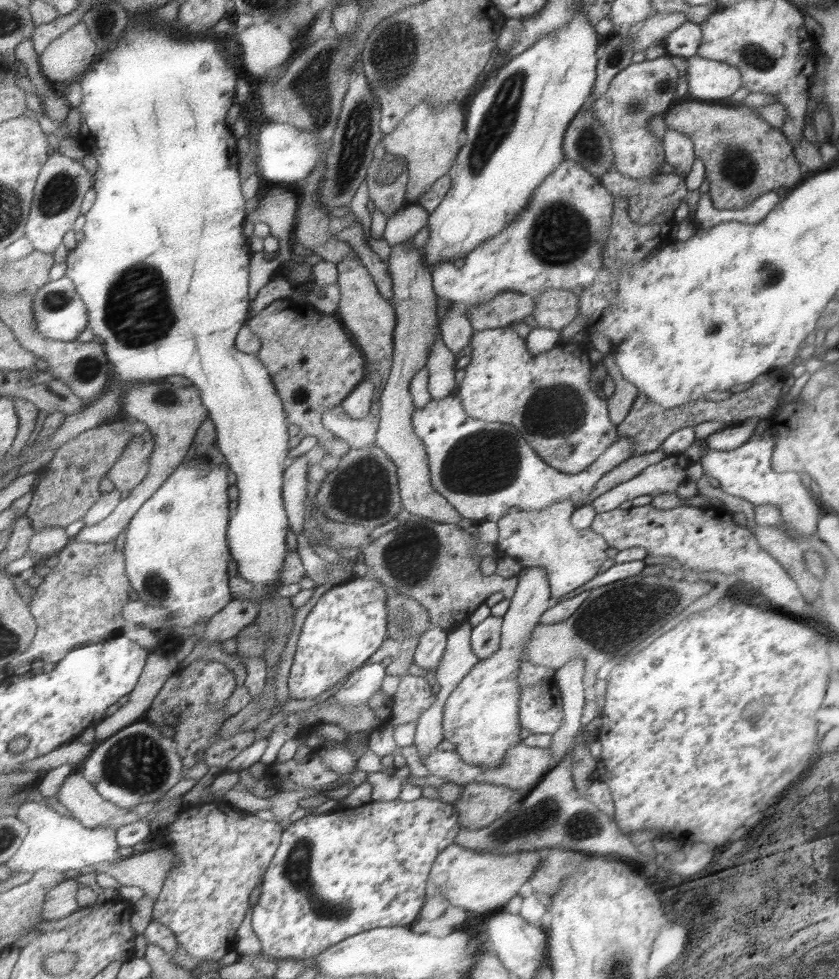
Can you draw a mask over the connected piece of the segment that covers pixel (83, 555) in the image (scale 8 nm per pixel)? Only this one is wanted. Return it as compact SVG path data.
M115 540L107 542L107 544L69 542L63 552L57 552L53 556L57 558L57 564L49 570L49 574L45 574L43 584L39 588L35 588L35 598L31 598L31 602L29 602L33 616L37 618L37 624L39 624L39 634L33 640L33 646L25 654L21 654L9 662L9 666L7 666L9 676L17 676L17 674L23 676L23 674L31 672L31 664L37 660L41 660L45 664L59 664L61 660L65 660L65 656L69 656L77 648L105 644L105 642L113 640L115 636L119 636L121 628L127 624L123 610L131 602L129 600L131 580L129 580L129 572L127 572L125 548L117 550Z

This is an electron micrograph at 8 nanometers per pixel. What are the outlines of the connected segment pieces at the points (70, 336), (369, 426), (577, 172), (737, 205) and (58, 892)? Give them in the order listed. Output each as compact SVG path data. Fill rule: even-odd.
M63 276L57 282L49 282L45 288L37 290L33 302L33 316L37 334L47 340L61 340L61 342L75 342L87 328L89 328L89 312L81 292L77 290L75 282L69 276Z
M339 404L323 414L323 424L335 438L349 444L351 450L359 450L359 448L365 450L377 444L377 430L381 426L381 414L355 420L353 416L345 412L343 404Z
M565 158L565 162L557 168L557 172L553 172L553 174L541 184L541 188L539 188L537 194L533 196L531 204L529 204L505 230L501 230L499 234L493 234L493 236L487 238L483 244L479 244L479 246L465 258L467 264L465 264L463 268L457 268L457 266L455 266L453 262L449 262L449 260L439 260L437 264L433 264L433 276L435 276L435 290L437 290L437 296L439 296L439 300L455 302L455 304L459 304L461 308L471 308L471 306L479 306L479 302L489 302L489 300L493 300L495 296L501 296L503 292L509 292L509 290L525 292L525 294L531 294L533 298L537 298L537 294L541 294L541 292L547 290L547 288L565 288L565 290L571 290L571 292L581 292L581 288L595 284L597 276L601 274L601 268L605 266L605 246L607 246L607 240L609 240L609 236L611 236L613 212L615 212L615 194L613 194L593 172L589 172L581 162L575 162L575 160L571 160L571 158Z
M679 102L675 104L665 116L665 126L675 132L685 132L695 148L695 156L703 160L705 164L705 178L709 180L709 194L715 208L729 208L729 210L741 210L753 204L761 194L769 190L777 190L779 186L791 188L793 184L799 184L803 178L801 164L795 158L793 146L787 142L781 130L775 130L765 124L765 120L759 118L753 110L737 108L733 104L717 104L717 102Z
M73 878L47 892L43 920L61 920L81 910L81 906L77 904L77 892L79 892L79 882Z

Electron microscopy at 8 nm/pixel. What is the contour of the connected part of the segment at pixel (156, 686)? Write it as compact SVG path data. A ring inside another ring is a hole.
M153 654L149 656L149 664L141 676L141 682L129 694L129 700L117 710L113 716L105 718L101 724L97 724L97 742L107 740L115 736L117 732L125 730L127 726L145 720L147 712L153 708L157 696L165 688L165 684L181 670L181 662L177 662L175 654L163 656L163 654Z

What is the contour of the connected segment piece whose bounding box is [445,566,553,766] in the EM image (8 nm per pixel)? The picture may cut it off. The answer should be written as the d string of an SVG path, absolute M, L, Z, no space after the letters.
M545 566L523 568L519 574L519 590L513 598L511 610L507 612L505 626L503 626L503 644L501 650L481 660L473 672L459 684L459 688L451 694L445 710L445 740L457 744L457 752L469 764L485 764L485 766L499 766L507 752L521 744L521 666L525 658L525 646L531 642L533 632L541 624L541 618L551 608L553 586L549 582L549 570Z

